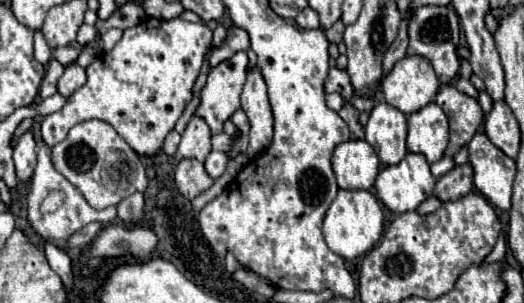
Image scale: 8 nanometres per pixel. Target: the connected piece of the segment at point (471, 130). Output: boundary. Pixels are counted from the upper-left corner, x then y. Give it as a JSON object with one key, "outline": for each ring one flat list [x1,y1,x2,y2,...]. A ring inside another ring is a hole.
{"outline":[[451,85,437,91,435,103,449,119,450,139,445,155,453,157,479,131,479,125,483,123,483,109,473,97,457,91]]}

